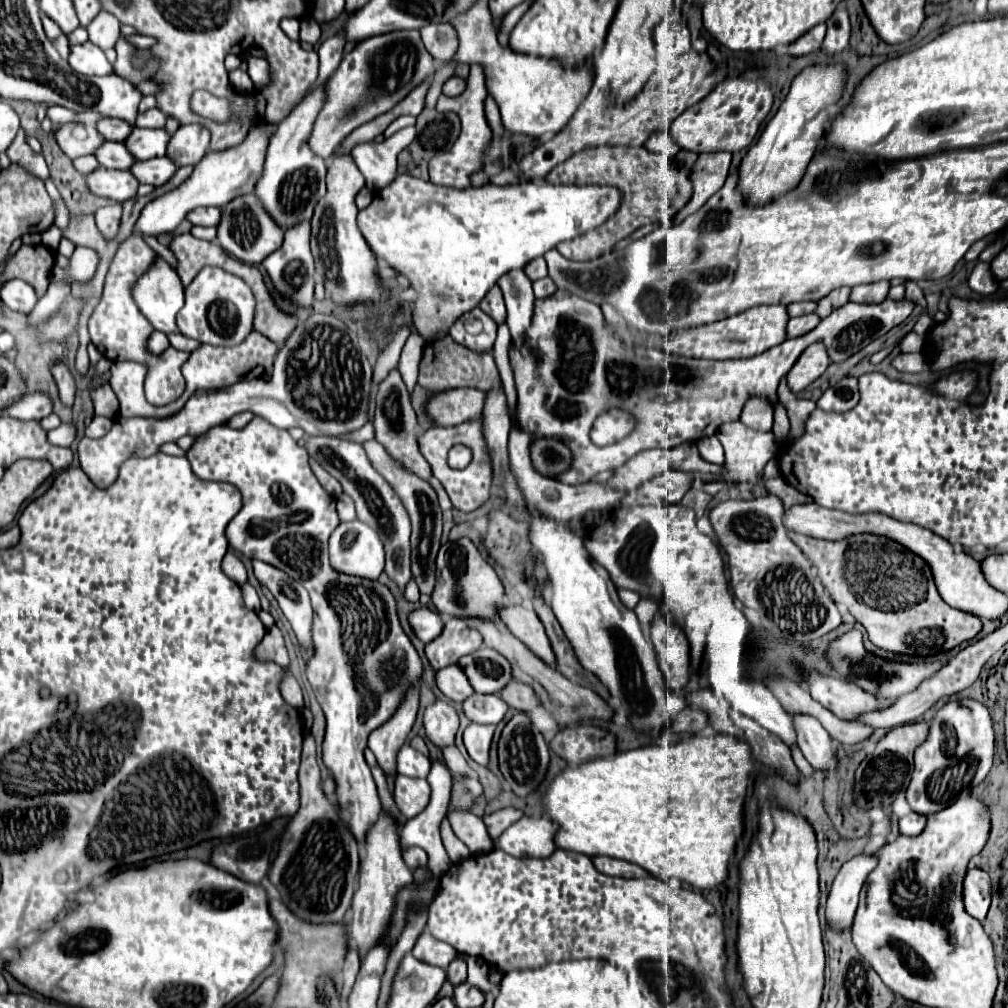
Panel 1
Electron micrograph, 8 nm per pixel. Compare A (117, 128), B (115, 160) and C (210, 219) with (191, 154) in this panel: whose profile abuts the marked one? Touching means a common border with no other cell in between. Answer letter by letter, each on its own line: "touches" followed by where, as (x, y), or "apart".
A: apart
B: apart
C: apart

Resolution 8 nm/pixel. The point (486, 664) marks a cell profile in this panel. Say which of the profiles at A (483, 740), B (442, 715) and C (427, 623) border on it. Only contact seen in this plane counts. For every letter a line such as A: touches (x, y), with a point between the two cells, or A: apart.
A: apart
B: apart
C: apart

